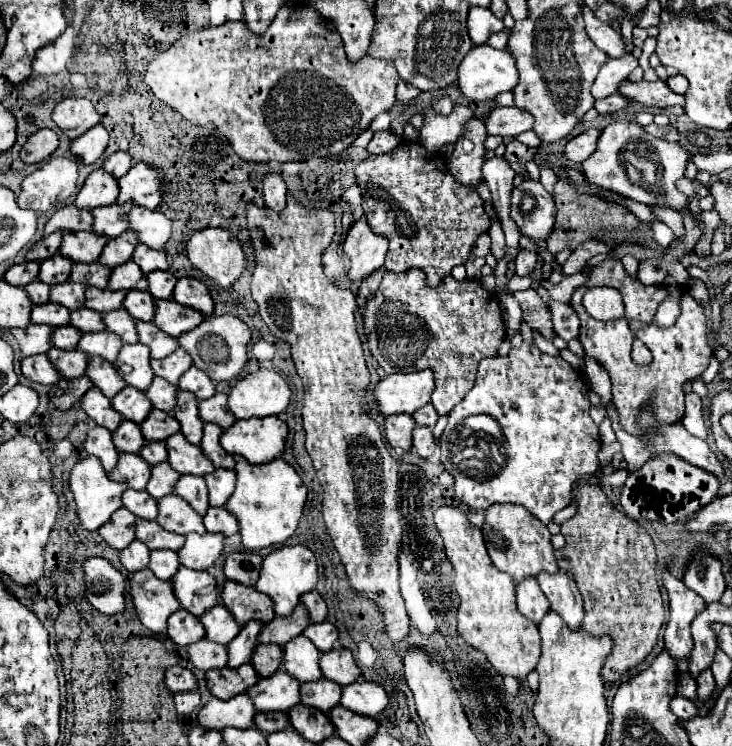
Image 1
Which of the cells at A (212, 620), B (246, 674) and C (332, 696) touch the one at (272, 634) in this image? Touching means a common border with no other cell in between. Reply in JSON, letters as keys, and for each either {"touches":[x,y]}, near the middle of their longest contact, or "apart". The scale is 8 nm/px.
{"A":"apart","B":"apart","C":"apart"}

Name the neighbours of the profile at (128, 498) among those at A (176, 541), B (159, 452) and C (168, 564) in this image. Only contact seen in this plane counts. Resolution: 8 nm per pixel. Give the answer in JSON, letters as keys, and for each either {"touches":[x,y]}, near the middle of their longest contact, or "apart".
{"A":{"touches":[146,519]},"B":"apart","C":"apart"}

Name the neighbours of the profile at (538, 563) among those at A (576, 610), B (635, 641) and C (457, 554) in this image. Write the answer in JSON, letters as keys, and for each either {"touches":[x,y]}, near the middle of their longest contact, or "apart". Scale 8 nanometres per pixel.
{"A":{"touches":[547,572]},"B":{"touches":[555,560]},"C":{"touches":[492,561]}}

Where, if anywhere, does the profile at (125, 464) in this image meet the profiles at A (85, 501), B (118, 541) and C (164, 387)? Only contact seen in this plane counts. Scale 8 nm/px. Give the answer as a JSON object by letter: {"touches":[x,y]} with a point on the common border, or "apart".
{"A":{"touches":[117,481]},"B":"apart","C":"apart"}

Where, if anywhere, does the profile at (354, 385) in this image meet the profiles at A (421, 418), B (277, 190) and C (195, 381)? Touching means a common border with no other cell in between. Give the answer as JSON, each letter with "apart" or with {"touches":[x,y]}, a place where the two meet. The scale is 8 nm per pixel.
{"A":"apart","B":{"touches":[276,209]},"C":"apart"}

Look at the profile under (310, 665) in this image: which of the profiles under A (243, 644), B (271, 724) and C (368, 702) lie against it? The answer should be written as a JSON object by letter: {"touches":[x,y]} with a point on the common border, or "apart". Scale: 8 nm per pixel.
{"A":"apart","B":"apart","C":"apart"}

